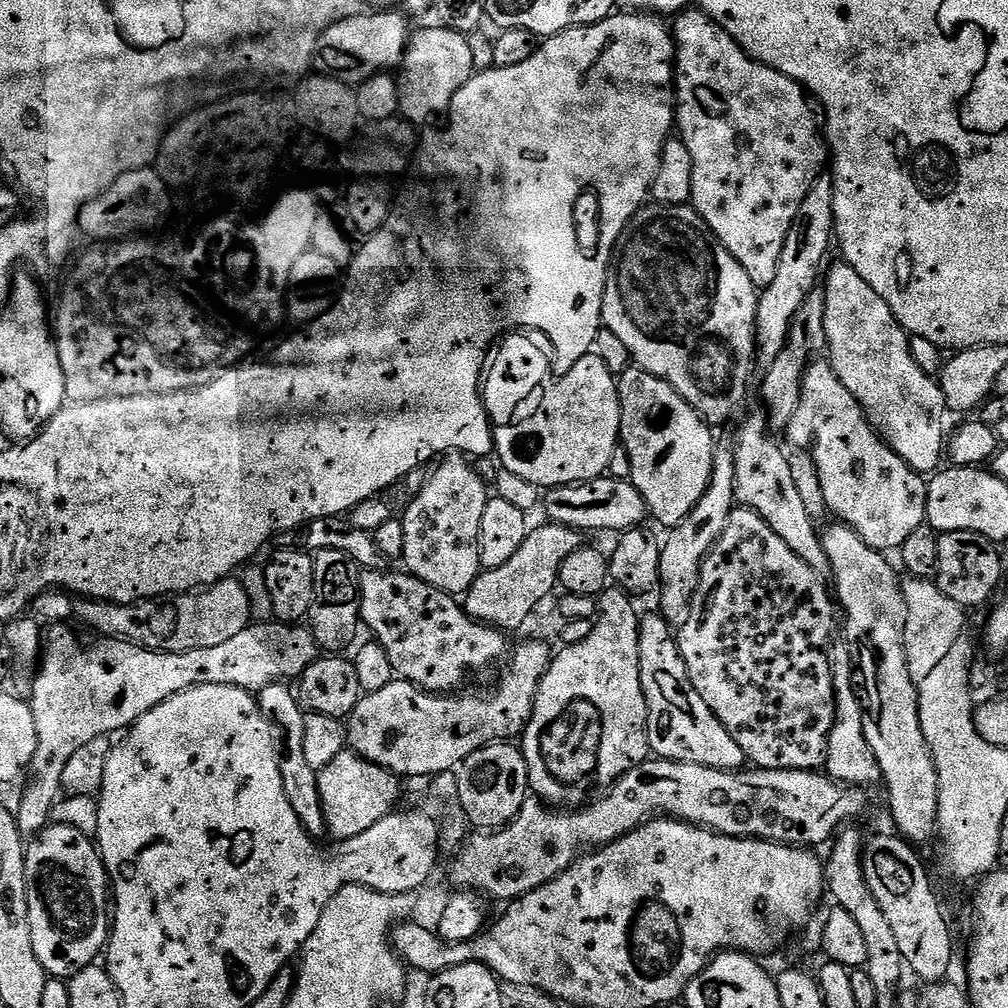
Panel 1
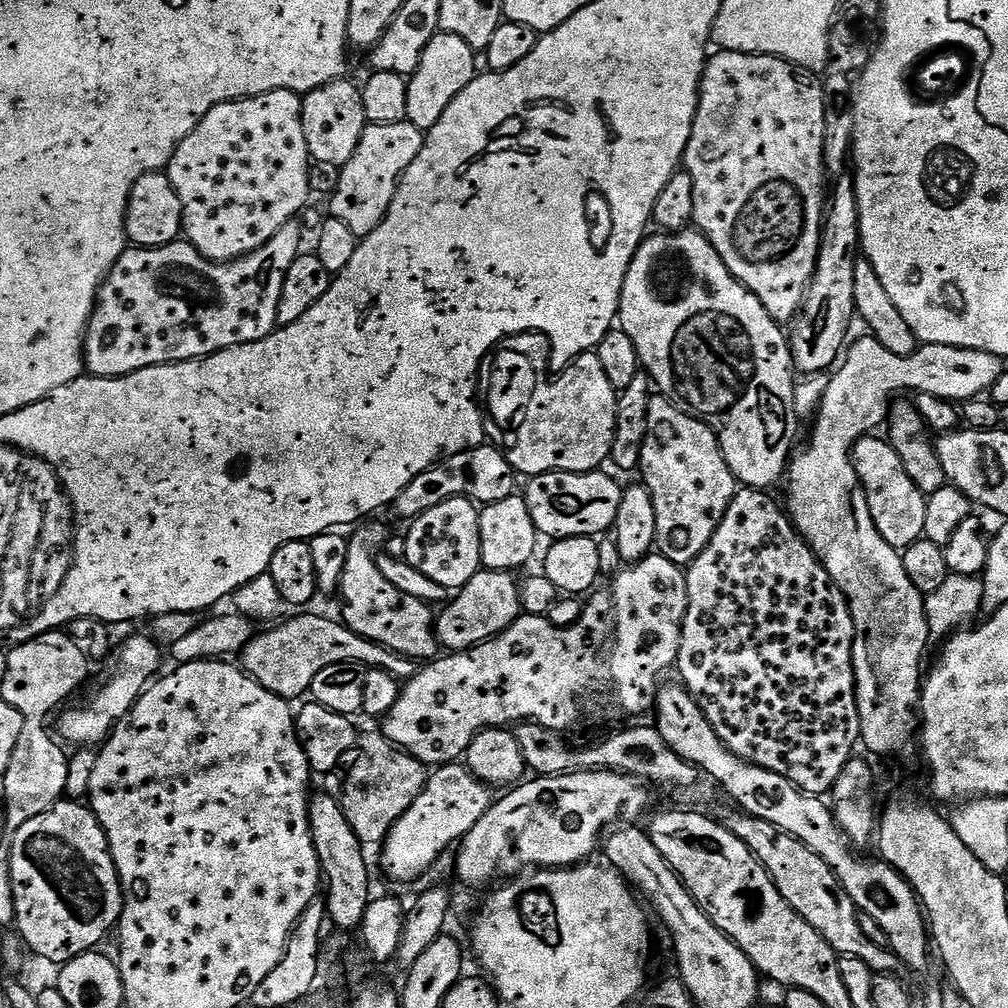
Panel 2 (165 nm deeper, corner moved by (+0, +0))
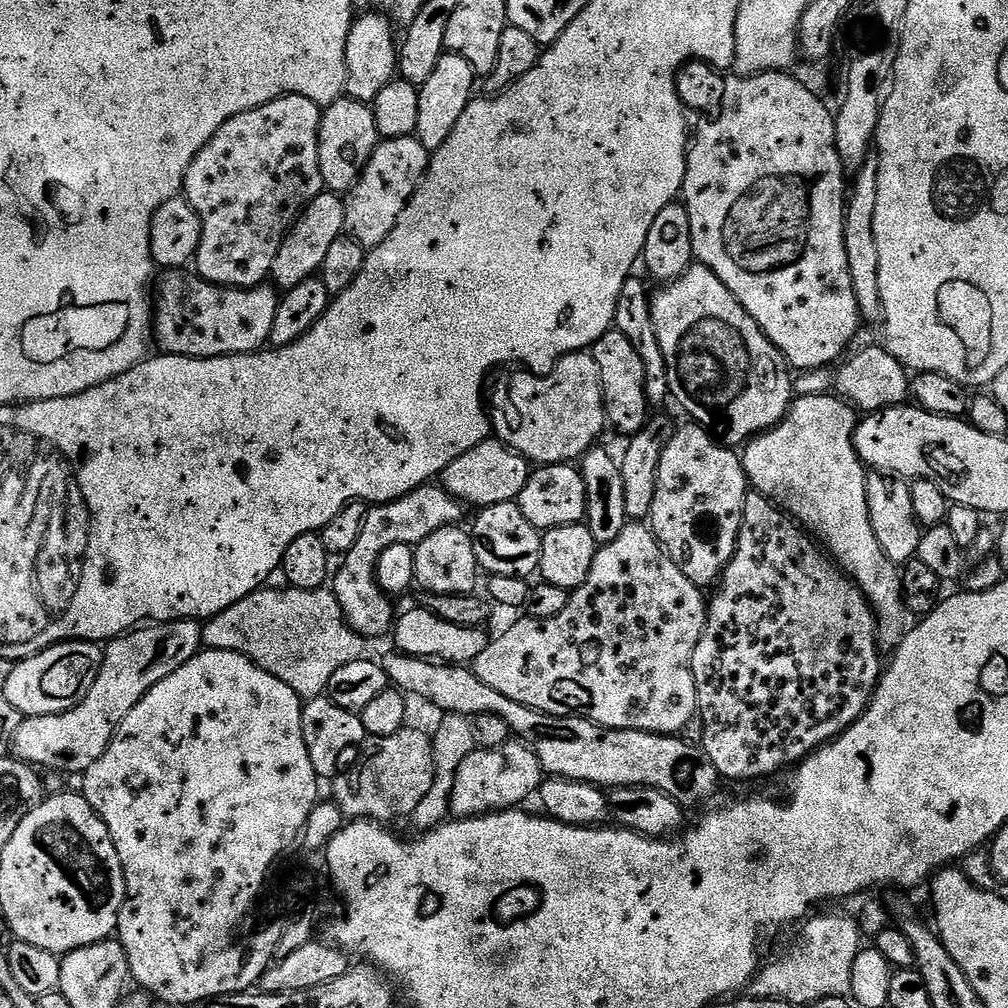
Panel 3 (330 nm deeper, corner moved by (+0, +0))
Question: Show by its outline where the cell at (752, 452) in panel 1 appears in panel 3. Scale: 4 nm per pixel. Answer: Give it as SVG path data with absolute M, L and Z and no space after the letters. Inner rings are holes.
M696 262L676 280L669 280L660 293L651 297L652 321L658 334L658 346L662 346L662 358L666 358L668 391L673 401L677 400L691 419L700 427L708 429L720 443L739 449L754 436L767 432L784 415L794 399L792 376L784 355L774 347L770 338L746 314L746 310L726 290L726 286L705 264Z

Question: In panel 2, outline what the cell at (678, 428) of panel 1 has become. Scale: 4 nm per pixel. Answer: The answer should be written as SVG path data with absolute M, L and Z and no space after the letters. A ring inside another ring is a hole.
M663 394L652 396L639 475L650 490L656 515L655 551L687 566L702 554L738 491L736 475L726 466L716 433L703 419L684 411Z

